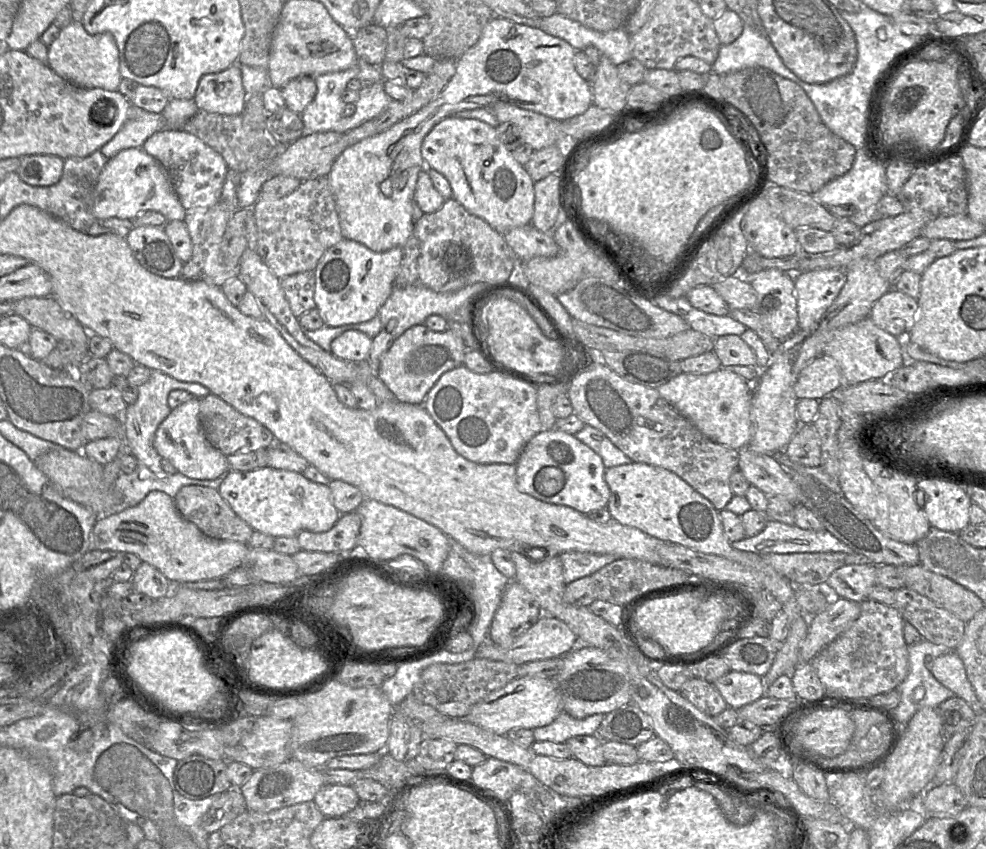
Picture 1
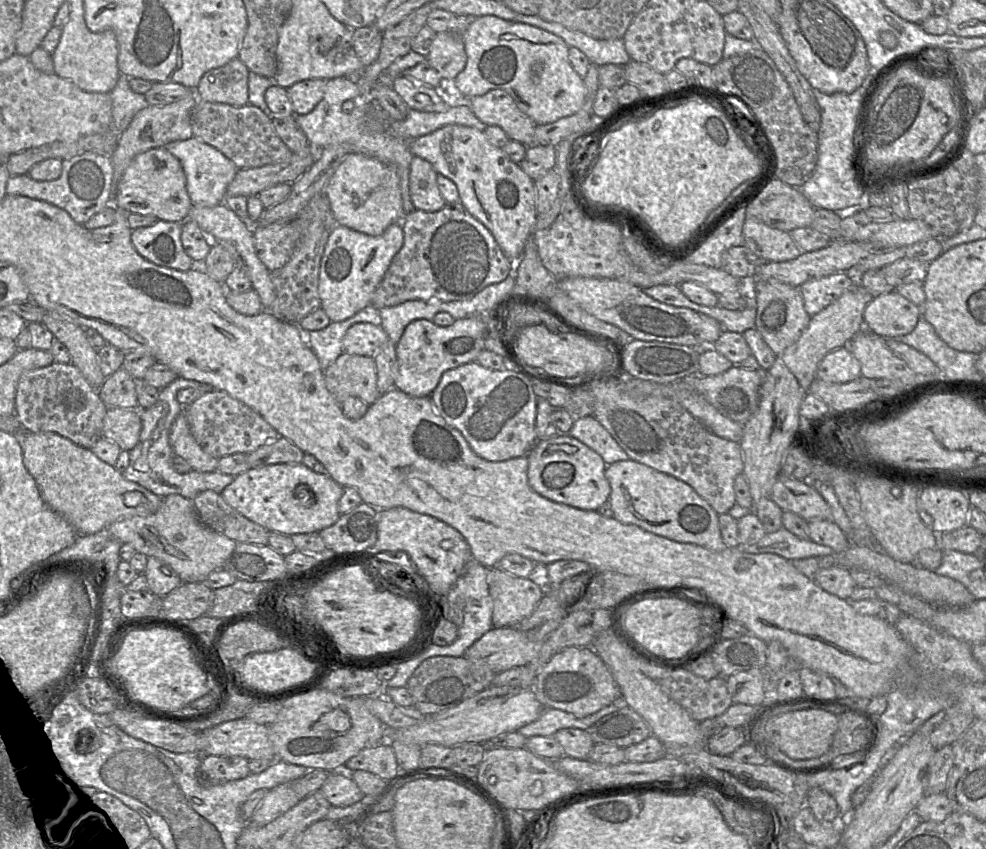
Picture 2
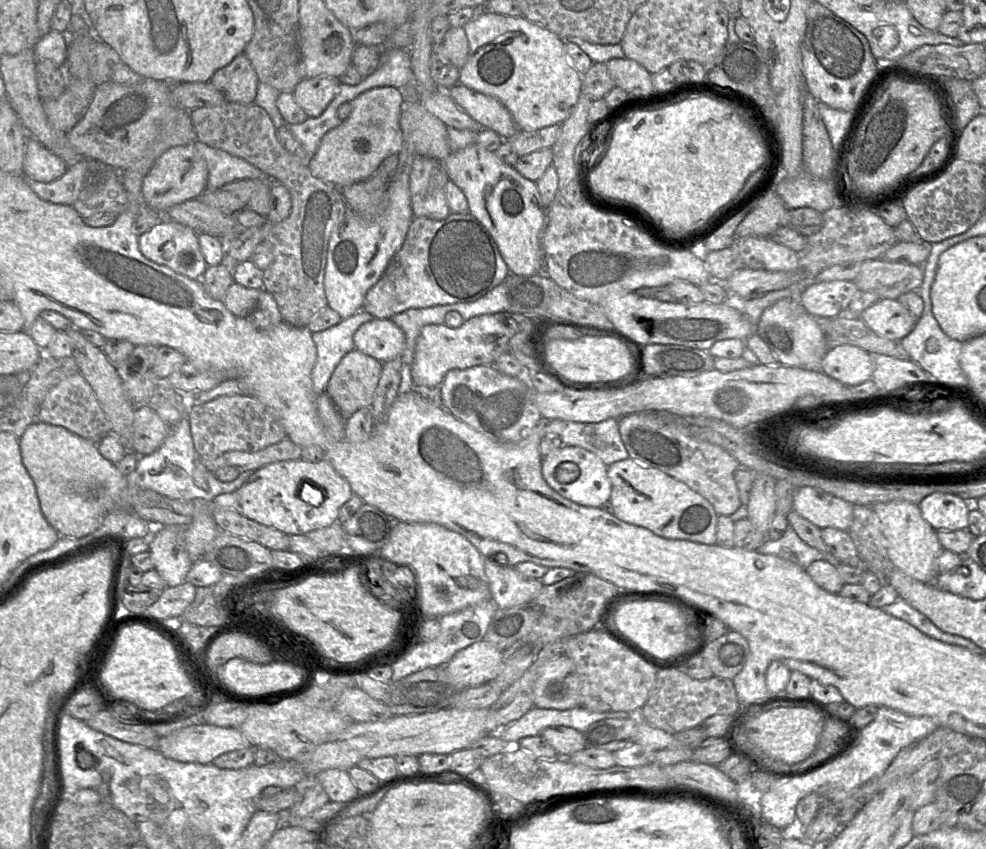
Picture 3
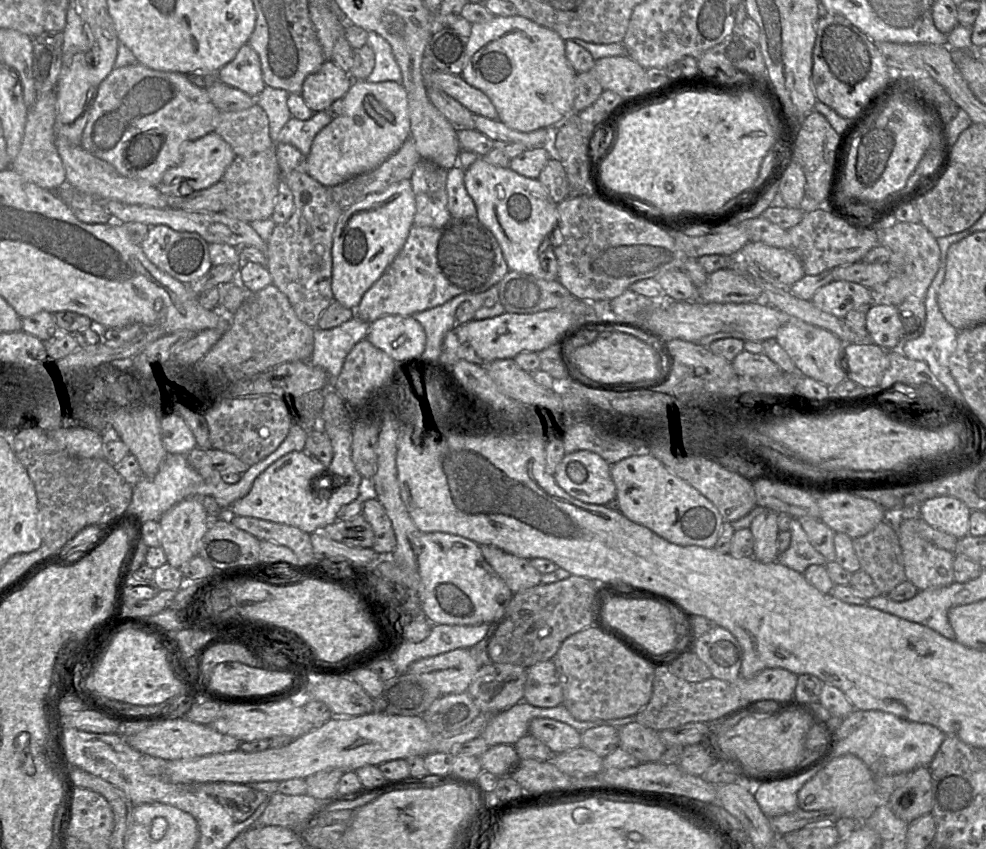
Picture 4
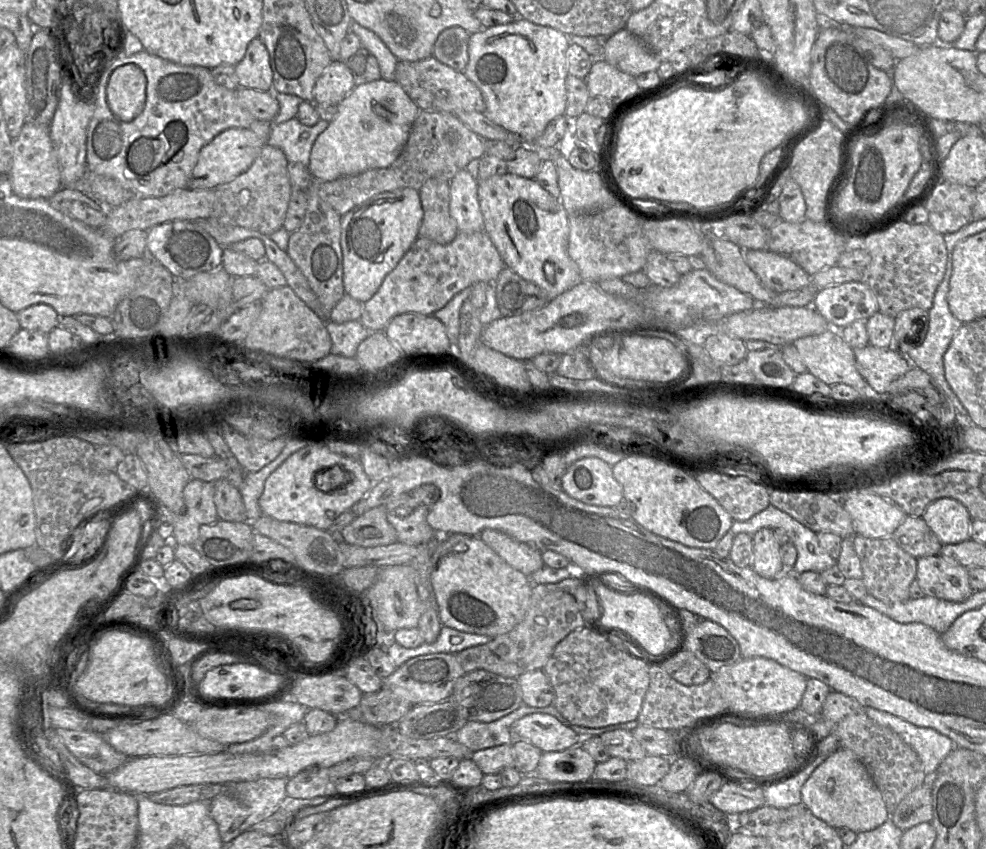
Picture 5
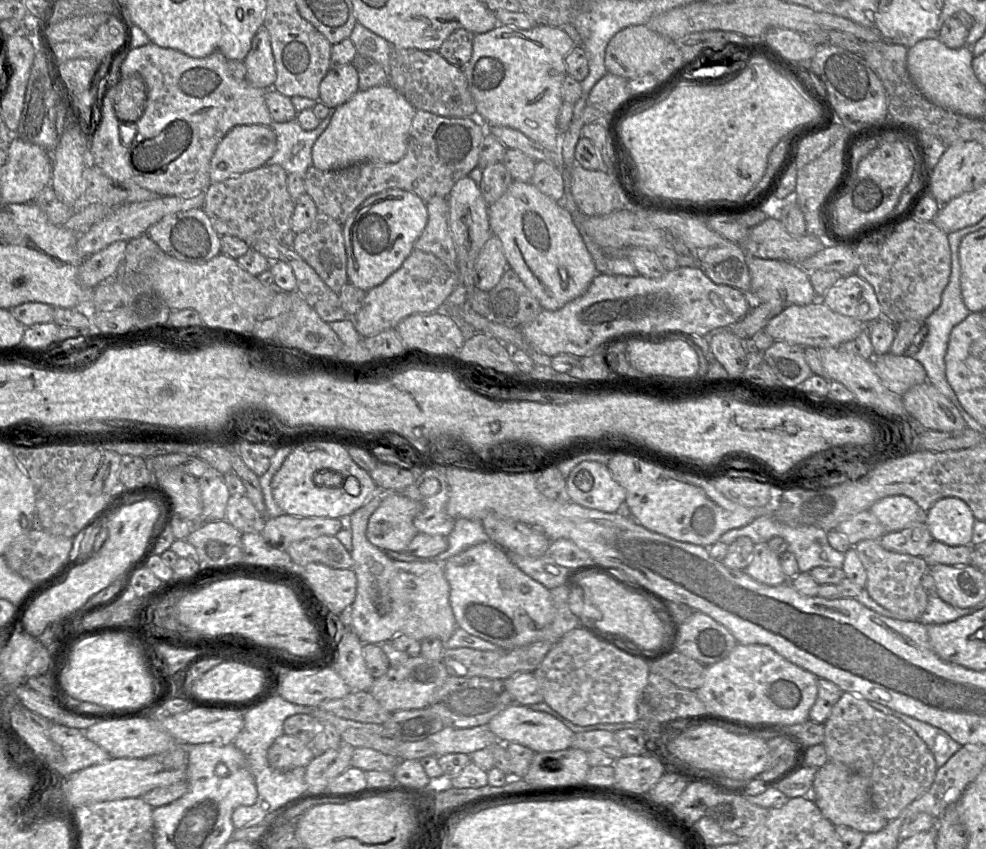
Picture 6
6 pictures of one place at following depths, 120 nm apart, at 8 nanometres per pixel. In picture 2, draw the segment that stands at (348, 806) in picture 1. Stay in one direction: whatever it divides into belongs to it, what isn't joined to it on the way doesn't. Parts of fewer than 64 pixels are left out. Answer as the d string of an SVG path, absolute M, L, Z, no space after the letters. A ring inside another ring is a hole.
M328 771L328 777L320 788L331 806L350 806L364 797L351 775L346 771Z

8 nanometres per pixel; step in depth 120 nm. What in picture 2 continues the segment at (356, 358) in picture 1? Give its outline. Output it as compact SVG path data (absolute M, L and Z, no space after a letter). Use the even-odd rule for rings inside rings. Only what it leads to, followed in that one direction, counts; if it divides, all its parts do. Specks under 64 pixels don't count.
M357 323L351 326L342 339L343 352L373 357L378 348L388 340L381 326Z

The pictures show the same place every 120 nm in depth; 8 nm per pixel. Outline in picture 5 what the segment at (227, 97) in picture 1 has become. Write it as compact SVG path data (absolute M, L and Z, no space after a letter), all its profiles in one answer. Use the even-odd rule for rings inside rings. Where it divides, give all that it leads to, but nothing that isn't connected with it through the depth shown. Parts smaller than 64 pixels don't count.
M258 37L249 43L244 58L234 68L238 87L272 91L273 72L269 53Z

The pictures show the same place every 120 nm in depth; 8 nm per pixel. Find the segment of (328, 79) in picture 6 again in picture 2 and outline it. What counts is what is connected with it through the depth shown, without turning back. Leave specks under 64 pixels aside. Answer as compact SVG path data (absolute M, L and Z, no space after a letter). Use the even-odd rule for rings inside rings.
M323 79L303 80L287 88L293 115L304 115L311 112L322 100L325 89L326 80Z

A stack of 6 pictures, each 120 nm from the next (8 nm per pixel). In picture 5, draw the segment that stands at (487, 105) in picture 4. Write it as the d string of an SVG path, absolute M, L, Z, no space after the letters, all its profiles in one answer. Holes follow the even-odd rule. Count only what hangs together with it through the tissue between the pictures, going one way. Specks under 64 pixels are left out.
M433 56L419 61L398 61L395 69L395 81L423 111L450 114L484 113L485 111L485 103L478 87L463 72L454 70Z

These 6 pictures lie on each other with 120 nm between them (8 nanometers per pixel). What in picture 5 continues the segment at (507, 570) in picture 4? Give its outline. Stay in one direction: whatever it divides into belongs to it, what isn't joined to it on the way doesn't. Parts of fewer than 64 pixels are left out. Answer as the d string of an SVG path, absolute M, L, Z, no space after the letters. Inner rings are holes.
M490 528L481 531L479 537L511 567L526 576L531 576L544 566L542 552L535 546L517 541L501 531Z

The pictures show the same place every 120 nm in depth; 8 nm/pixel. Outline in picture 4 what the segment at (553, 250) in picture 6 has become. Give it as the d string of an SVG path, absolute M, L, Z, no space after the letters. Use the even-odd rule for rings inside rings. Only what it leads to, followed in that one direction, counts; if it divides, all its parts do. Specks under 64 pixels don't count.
M481 157L464 171L464 185L472 198L477 219L497 240L509 271L529 274L547 281L557 280L558 262L550 245L550 234L558 222L557 205L537 179L517 174L510 168L495 167Z

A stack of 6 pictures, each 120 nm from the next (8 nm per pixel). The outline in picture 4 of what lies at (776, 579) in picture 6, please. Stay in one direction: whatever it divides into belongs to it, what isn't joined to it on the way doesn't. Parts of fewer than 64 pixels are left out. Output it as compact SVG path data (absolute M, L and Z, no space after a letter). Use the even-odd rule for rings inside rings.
M765 508L758 514L750 525L754 538L754 558L762 563L771 563L777 560L779 550L777 536L778 513L770 508Z

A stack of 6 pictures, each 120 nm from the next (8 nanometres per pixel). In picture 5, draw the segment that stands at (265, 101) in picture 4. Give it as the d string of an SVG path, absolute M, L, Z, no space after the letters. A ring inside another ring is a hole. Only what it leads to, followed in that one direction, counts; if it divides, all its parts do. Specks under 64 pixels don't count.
M275 93L275 97L279 112L271 122L267 144L280 148L288 162L300 162L308 167L312 146L329 122L320 119L312 126L304 125L296 117L303 99L285 93Z

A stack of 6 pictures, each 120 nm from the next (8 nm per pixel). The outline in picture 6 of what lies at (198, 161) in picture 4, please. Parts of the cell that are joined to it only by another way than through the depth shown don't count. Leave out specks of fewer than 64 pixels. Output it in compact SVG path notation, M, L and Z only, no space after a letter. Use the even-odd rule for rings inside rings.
M260 124L235 126L217 145L210 161L209 175L211 184L222 182L265 165L274 155L276 144L277 137L270 126Z

